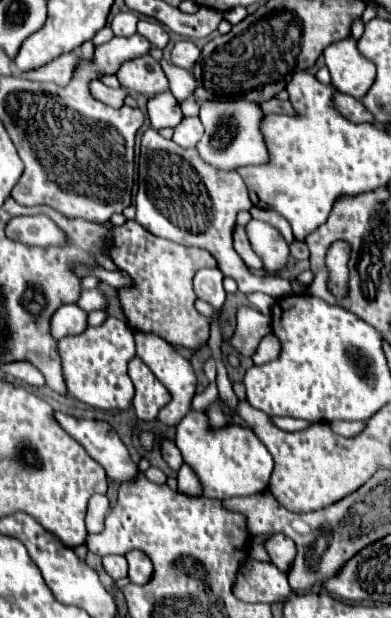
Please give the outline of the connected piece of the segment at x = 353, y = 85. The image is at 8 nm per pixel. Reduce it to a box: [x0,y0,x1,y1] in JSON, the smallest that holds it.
[323,37,375,99]

